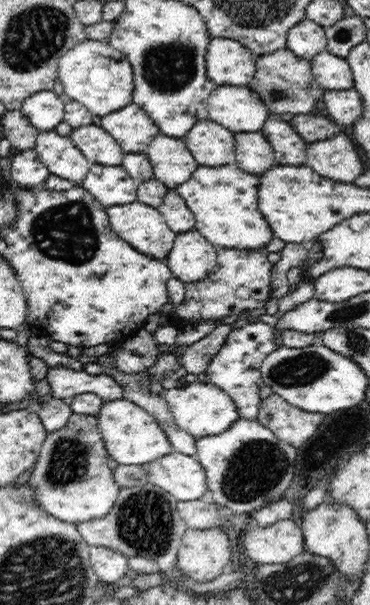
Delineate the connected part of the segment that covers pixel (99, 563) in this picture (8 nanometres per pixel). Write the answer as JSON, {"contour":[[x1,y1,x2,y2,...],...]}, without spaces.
{"contour":[[90,546,90,562,97,577,108,587,115,587,122,577,132,574,128,558,121,552]]}

